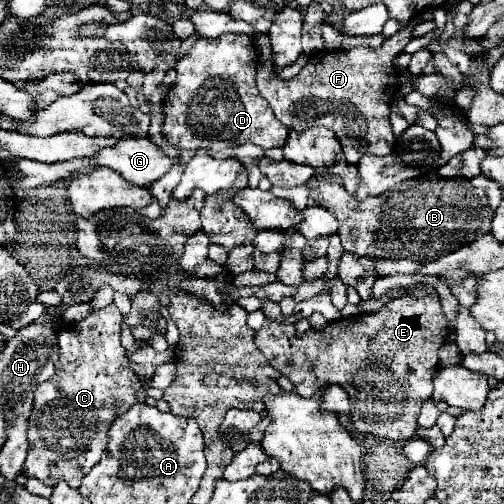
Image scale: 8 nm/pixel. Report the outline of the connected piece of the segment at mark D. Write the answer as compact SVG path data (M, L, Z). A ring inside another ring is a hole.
M227 33L215 39L199 37L175 65L177 83L169 89L169 95L163 103L163 135L167 143L179 149L213 149L213 151L221 151L225 147L235 147L243 143L255 143L263 149L283 147L289 129L281 125L269 103L257 91L255 85L257 61L259 55L249 35Z

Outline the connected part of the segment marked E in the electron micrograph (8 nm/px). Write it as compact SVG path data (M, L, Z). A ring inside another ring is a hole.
M415 291L389 301L379 313L355 315L329 323L323 331L315 333L315 345L303 345L305 339L297 337L293 325L265 321L265 325L255 335L255 345L267 357L271 367L291 379L297 395L313 397L323 387L341 385L345 387L351 401L349 417L355 431L391 441L409 441L417 429L419 409L423 401L430 399L433 393L433 375L439 367L437 351L447 341L449 333L449 323L443 317L445 315L441 311L437 293Z

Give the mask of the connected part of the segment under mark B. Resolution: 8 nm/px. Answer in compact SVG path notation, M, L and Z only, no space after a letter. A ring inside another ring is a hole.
M319 173L305 183L311 189L309 205L329 209L339 221L343 249L357 257L407 257L433 261L491 231L493 209L485 189L475 189L469 179L417 177L403 181L403 189L357 201L337 183L327 183Z

